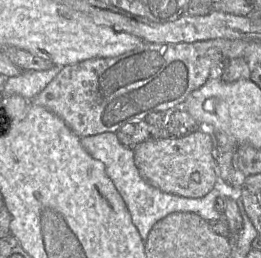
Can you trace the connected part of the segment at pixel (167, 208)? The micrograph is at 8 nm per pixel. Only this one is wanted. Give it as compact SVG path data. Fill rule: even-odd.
M105 132L92 136L81 137L81 145L96 160L101 161L109 179L123 198L131 219L137 228L141 238L145 241L153 225L159 220L172 213L195 213L205 220L219 220L226 218L215 208L218 197L230 197L232 193L227 192L226 183L218 181L214 188L201 198L186 198L174 194L168 194L148 184L139 174L134 162L133 150L124 146L118 139L116 133Z

